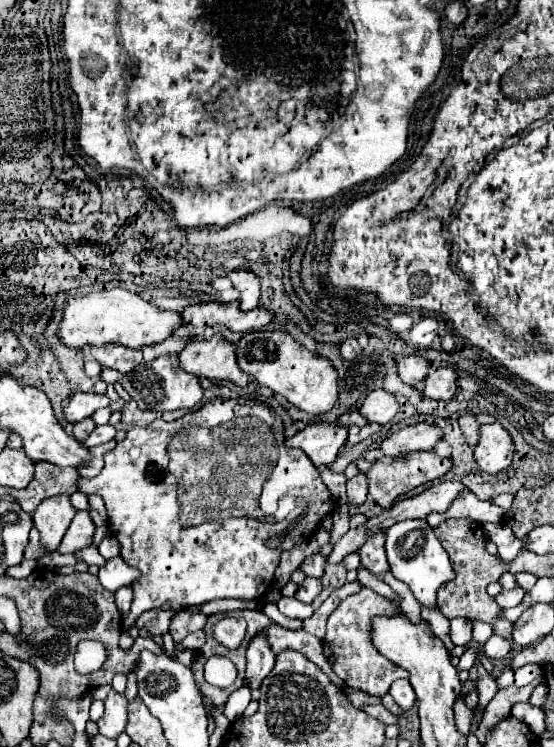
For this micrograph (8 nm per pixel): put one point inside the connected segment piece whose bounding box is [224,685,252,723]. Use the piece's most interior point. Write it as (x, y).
(238, 701)

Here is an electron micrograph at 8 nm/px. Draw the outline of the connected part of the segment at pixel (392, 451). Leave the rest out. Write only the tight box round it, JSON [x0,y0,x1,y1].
[380,423,444,457]

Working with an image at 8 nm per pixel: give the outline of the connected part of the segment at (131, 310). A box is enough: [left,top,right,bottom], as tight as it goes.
[60,289,180,349]

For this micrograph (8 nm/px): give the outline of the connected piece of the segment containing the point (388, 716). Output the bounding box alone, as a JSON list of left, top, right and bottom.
[364,703,398,725]

